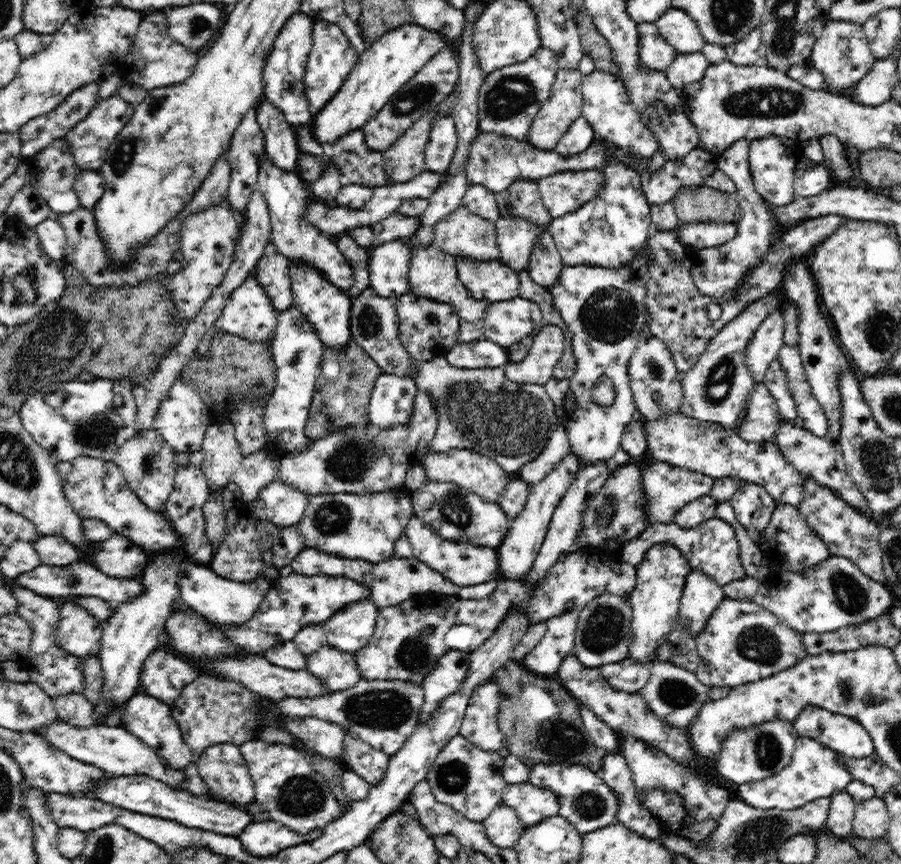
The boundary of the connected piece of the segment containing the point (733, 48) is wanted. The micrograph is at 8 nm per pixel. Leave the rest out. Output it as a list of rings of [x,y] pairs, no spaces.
[[[759,27],[751,30],[742,40],[724,47],[726,58],[737,65],[765,64],[766,45],[763,43],[762,31]]]

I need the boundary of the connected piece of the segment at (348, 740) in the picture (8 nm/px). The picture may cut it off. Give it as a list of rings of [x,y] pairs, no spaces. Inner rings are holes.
[[[346,733],[344,738],[344,765],[364,778],[368,784],[378,784],[388,768],[390,756],[381,750],[372,748],[359,738],[352,738]]]

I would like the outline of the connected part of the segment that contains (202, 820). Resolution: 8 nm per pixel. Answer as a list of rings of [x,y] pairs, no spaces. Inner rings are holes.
[[[144,774],[126,777],[116,775],[104,777],[91,788],[91,791],[87,792],[87,796],[132,812],[168,819],[184,826],[233,836],[234,838],[240,835],[245,826],[253,822],[251,814],[245,810],[240,810],[237,806],[219,800],[212,800],[211,798],[210,800],[201,798],[188,792],[188,790],[170,788],[164,782]]]

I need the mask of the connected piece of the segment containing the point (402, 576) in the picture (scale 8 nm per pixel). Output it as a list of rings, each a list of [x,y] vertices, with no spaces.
[[[414,556],[396,557],[375,563],[373,565],[374,580],[371,586],[371,601],[378,607],[394,606],[407,601],[416,594],[440,593],[442,596],[454,596],[464,600],[480,600],[486,598],[490,592],[494,592],[496,581],[488,581],[474,586],[458,586],[446,580],[442,574],[432,570],[427,564]]]

